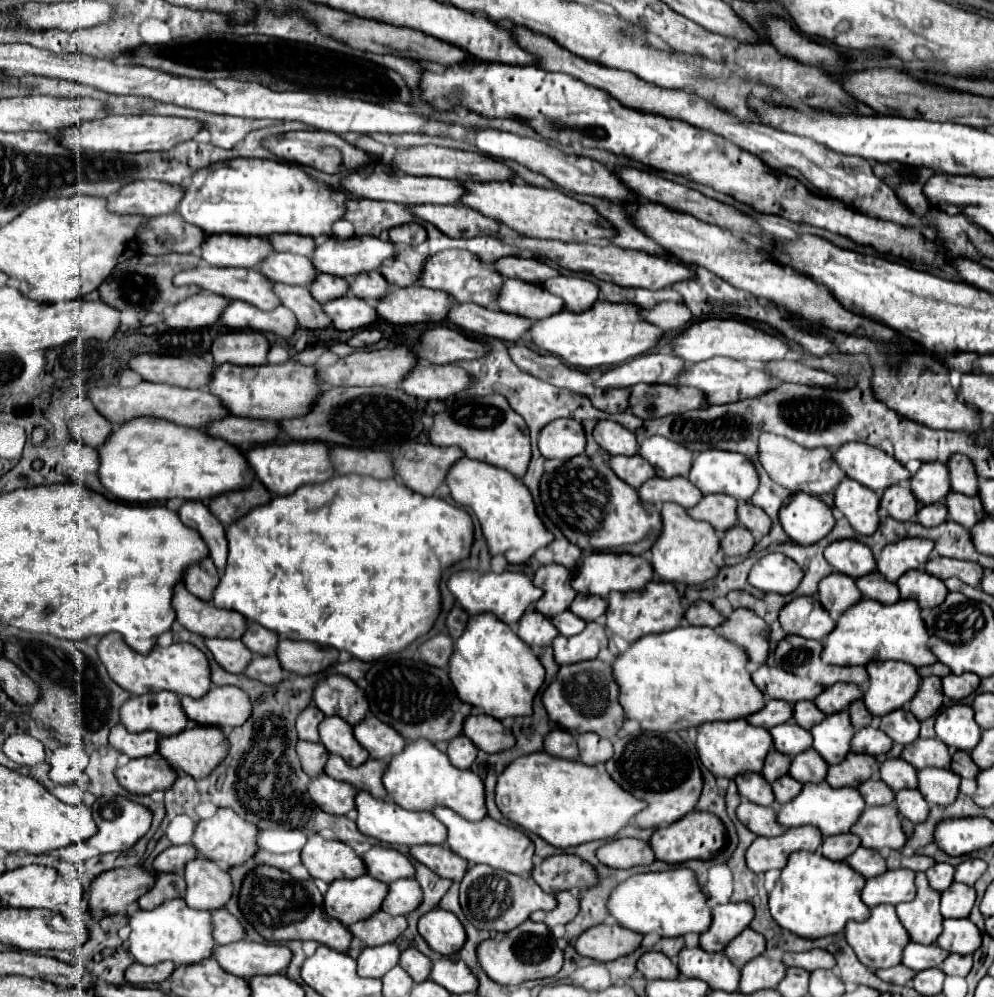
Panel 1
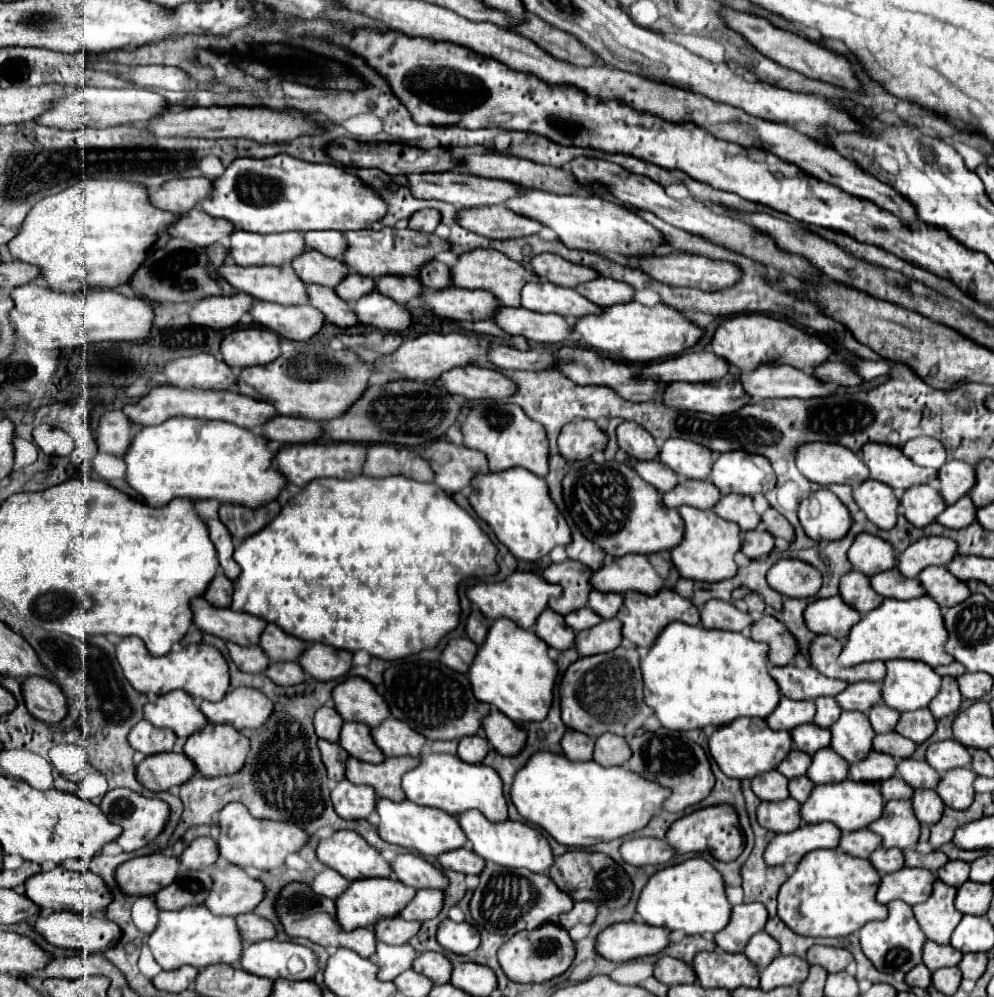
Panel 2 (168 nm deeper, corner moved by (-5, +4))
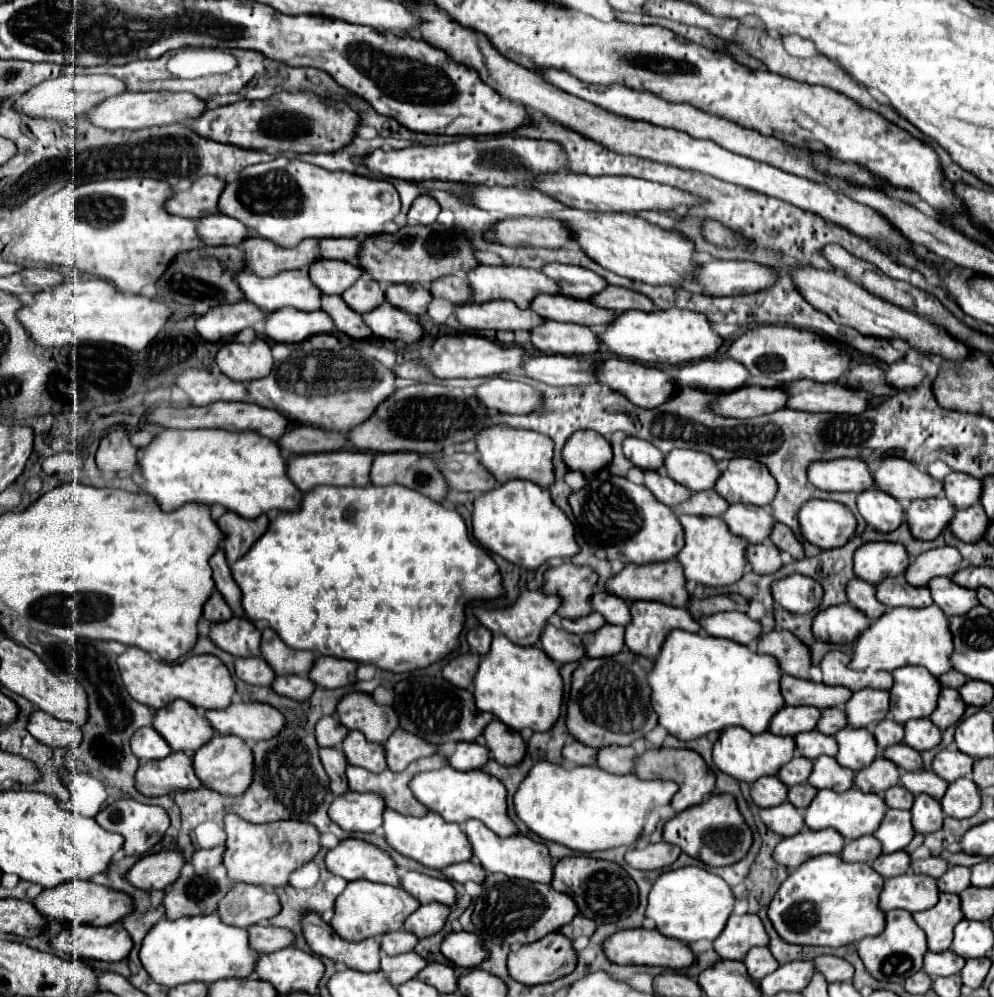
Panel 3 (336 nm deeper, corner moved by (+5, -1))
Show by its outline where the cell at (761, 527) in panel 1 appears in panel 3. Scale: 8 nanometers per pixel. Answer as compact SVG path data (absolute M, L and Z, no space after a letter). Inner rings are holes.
M775 523L775 529L771 533L771 541L781 549L787 551L793 559L803 559L805 551L803 545L797 541L797 537L793 535L793 531L789 527L785 527L783 523Z

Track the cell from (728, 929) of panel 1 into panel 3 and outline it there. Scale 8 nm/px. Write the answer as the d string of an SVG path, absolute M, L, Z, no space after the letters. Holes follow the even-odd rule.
M731 915L721 935L713 941L715 951L723 959L743 961L749 949L767 947L769 935L763 929L763 923L757 915Z

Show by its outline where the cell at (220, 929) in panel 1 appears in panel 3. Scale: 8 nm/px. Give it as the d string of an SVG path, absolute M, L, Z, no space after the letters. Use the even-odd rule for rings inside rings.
M259 923L255 927L249 927L249 941L251 941L251 947L259 953L273 953L279 949L291 947L295 943L295 935L293 931L283 927Z

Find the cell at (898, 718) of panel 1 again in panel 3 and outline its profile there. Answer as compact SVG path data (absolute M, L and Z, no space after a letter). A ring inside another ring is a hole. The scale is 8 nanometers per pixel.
M913 719L905 723L905 743L917 751L929 751L941 743L941 729L929 719Z

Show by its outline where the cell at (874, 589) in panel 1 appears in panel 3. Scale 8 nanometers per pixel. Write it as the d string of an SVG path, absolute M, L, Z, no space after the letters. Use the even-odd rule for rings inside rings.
M889 577L883 583L877 585L877 599L887 605L887 607L929 607L933 603L929 589L927 587L913 587L909 583L905 583L905 577Z

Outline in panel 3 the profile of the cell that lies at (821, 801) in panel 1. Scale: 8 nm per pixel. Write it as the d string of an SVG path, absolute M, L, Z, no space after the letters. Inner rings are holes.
M821 789L813 803L805 811L805 825L813 831L833 827L837 829L845 839L859 839L863 835L871 835L885 817L887 805L881 795L875 793L863 793L859 789L849 789L843 793L835 793L831 789Z

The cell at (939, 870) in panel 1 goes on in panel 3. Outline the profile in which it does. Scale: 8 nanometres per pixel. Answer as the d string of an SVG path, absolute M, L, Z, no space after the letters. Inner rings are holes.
M949 867L949 871L937 879L939 891L943 893L961 893L971 885L971 869L969 867Z

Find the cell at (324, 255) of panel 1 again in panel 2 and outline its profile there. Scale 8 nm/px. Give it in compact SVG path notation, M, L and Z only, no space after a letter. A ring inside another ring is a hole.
M383 228L379 232L375 230L351 230L351 232L345 232L345 238L347 238L347 250L343 252L343 258L341 262L351 270L351 272L357 272L357 274L363 274L363 276L369 276L369 278L379 278L379 276L385 276L385 274L399 274L399 276L415 276L419 272L419 268L423 264L427 264L429 260L433 260L433 256L437 252L443 252L447 250L447 240L445 238L439 238L435 234L423 234L423 232L415 232L415 230L397 230L397 228Z

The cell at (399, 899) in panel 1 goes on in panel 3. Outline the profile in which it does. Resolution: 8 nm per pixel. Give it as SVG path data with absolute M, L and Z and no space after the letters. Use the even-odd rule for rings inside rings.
M441 903L421 905L413 915L407 917L405 931L417 935L419 939L431 937L445 927L449 913L451 913L451 909L447 905L441 905Z

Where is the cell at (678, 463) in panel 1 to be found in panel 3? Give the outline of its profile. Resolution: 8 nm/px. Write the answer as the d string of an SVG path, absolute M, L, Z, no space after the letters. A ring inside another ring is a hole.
M673 449L665 457L665 469L673 481L681 483L693 493L713 489L721 477L717 461L711 455L693 449Z

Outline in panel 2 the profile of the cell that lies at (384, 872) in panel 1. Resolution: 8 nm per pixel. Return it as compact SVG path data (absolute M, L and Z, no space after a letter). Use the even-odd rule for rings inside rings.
M399 854L391 862L391 870L399 882L411 888L445 888L447 878L433 864L415 854Z

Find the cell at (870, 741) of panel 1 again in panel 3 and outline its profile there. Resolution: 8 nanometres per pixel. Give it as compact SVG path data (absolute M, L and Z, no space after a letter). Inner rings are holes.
M905 743L887 747L887 749L885 749L885 759L897 763L901 769L907 769L907 771L921 771L921 769L923 769L921 753L915 751L915 749L911 749L911 747L905 745Z

